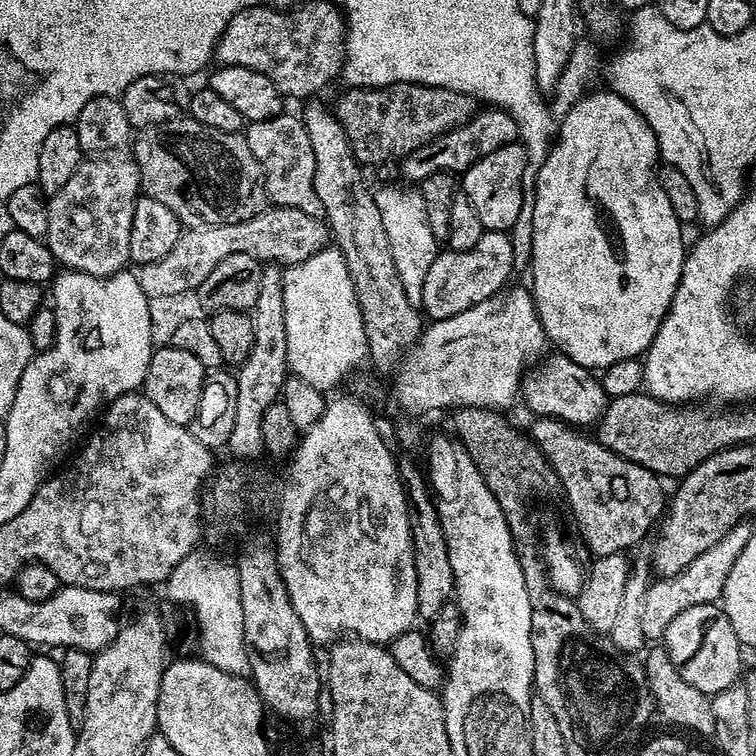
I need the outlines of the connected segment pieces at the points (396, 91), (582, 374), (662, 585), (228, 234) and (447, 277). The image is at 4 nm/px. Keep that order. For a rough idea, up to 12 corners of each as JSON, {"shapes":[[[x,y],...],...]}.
{"shapes":[[[429,84],[348,88],[334,103],[354,158],[380,164],[476,115]],[[545,355],[522,381],[536,418],[595,425],[610,397],[569,356]],[[735,524],[686,570],[653,579],[640,610],[645,641],[690,606],[723,597],[730,568],[750,542]],[[274,206],[181,231],[137,269],[150,300],[194,292],[230,254],[300,264],[327,247],[321,217]],[[508,232],[474,250],[437,251],[422,282],[423,315],[454,318],[511,278]]]}

